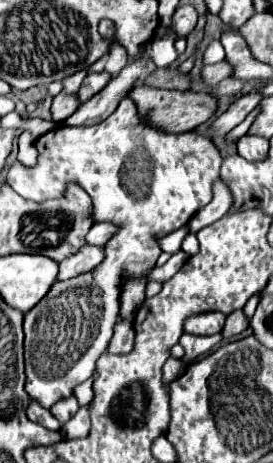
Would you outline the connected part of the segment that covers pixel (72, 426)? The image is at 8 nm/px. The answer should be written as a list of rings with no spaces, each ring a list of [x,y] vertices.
[[[91,406],[81,408],[81,410],[61,428],[63,436],[65,436],[65,438],[85,438],[85,436],[89,434],[89,428],[91,428],[89,412],[91,412]]]

